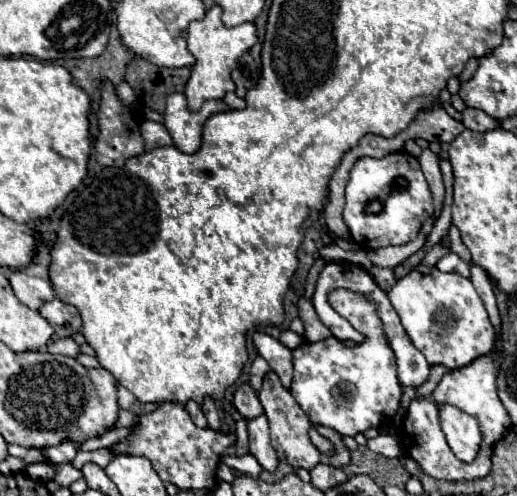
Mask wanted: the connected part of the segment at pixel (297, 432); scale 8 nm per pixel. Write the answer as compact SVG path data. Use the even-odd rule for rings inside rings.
M268 372L268 374L266 374L264 386L262 386L258 398L260 398L260 402L262 402L264 414L266 414L268 424L270 424L272 446L282 454L282 456L278 456L278 460L288 462L288 464L294 466L294 468L308 468L308 470L312 470L312 468L314 468L316 464L320 464L320 462L330 464L330 466L338 466L338 468L342 468L344 464L350 462L350 452L348 452L348 448L346 448L346 446L342 444L342 440L340 440L342 436L336 434L336 430L332 430L332 428L320 426L320 434L322 434L324 438L328 438L328 440L332 442L332 446L334 446L334 452L332 452L332 454L322 454L322 452L312 444L312 440L308 438L308 428L310 428L308 416L306 416L306 414L302 412L302 408L296 404L296 400L292 398L292 394L280 384L280 380L278 380L278 376L276 376L274 372Z

